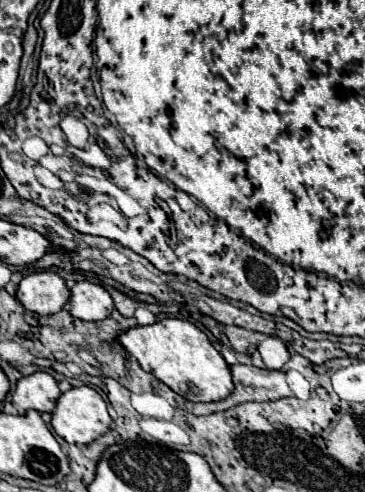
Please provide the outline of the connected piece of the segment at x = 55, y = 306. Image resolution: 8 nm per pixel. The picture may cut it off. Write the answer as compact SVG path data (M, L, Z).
M46 270L46 272L32 272L22 278L16 290L18 302L36 314L56 314L64 308L70 298L70 288L64 280Z

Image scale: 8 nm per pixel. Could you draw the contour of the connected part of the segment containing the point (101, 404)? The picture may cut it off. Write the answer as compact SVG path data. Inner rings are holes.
M78 386L78 388L72 388L66 394L62 394L52 412L52 428L68 444L84 446L84 444L94 442L96 438L100 438L102 434L106 434L110 430L110 422L112 422L112 418L108 414L108 406L106 406L104 398L90 386Z

